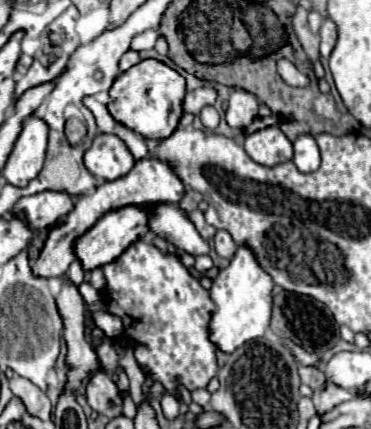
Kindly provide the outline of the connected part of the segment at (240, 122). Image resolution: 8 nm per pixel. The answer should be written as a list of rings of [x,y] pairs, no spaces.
[[[234,89],[226,111],[228,125],[234,129],[244,129],[258,115],[258,107],[260,107],[260,101],[256,95],[244,89]]]

